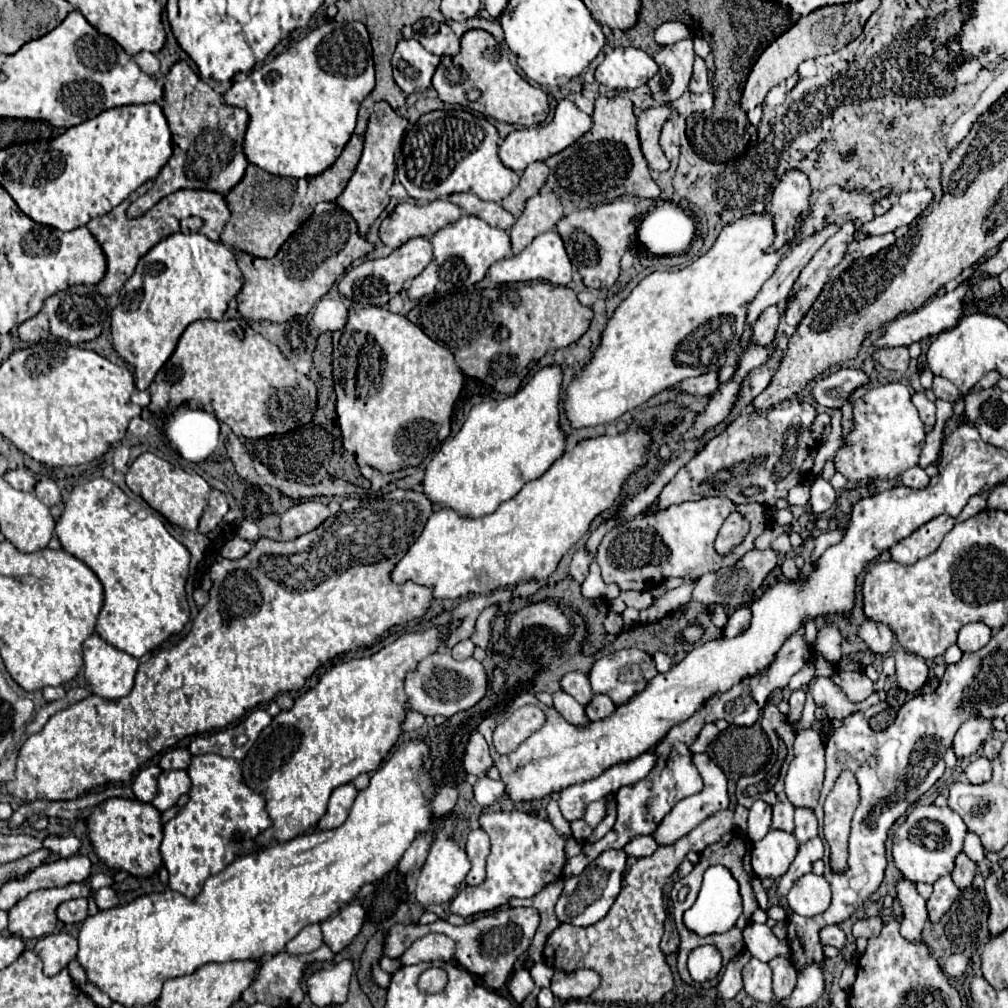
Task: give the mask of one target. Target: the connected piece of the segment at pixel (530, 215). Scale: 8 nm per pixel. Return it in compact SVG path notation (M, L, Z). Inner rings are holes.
M542 192L526 202L524 212L510 228L512 252L520 254L538 234L554 230L562 218L562 204L554 192Z

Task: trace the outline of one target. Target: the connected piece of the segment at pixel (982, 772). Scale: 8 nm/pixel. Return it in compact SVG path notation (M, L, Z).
M984 756L972 760L966 768L966 776L972 784L982 784L982 782L988 782L992 778L992 762Z

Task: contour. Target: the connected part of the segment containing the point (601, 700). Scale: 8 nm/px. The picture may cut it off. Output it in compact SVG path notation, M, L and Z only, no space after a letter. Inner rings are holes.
M596 694L592 698L592 702L586 706L586 714L592 722L596 720L604 720L608 716L612 716L616 712L616 704L612 704L612 700L604 694Z

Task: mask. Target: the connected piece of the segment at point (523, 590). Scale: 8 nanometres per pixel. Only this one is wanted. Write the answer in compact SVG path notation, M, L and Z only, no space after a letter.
M537 581L521 582L513 589L513 597L529 597L541 588Z

